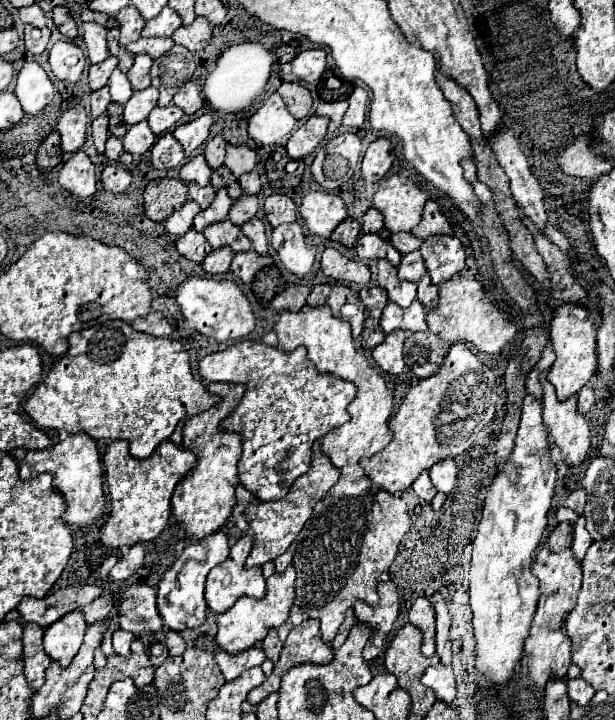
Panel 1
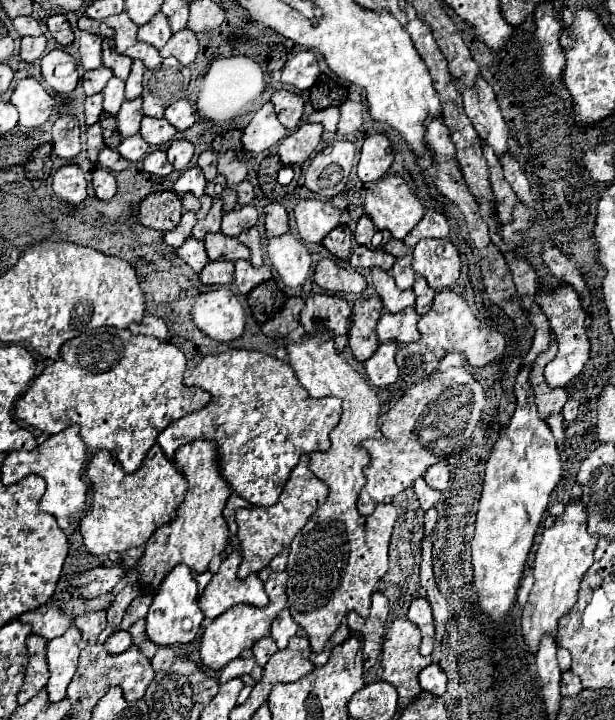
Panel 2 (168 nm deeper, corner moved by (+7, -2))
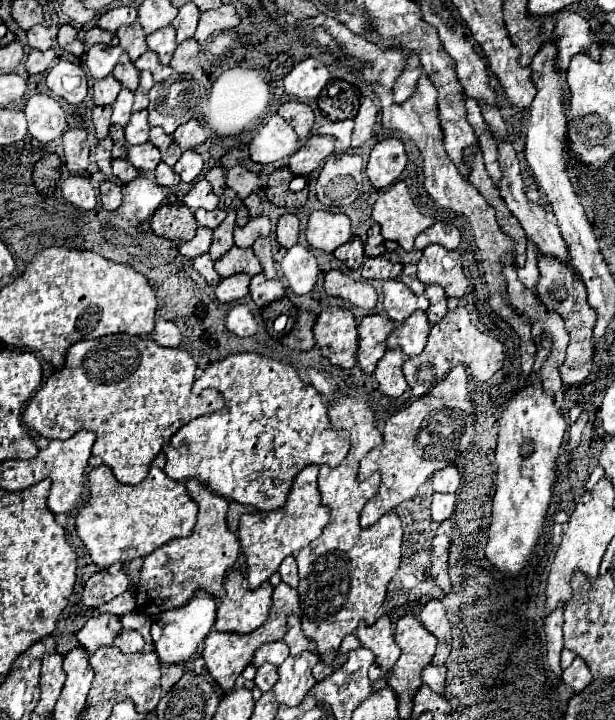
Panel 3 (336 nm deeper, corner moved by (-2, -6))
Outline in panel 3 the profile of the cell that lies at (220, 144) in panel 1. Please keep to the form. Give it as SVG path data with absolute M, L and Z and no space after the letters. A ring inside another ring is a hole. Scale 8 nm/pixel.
M211 168L205 178L209 180L209 184L213 186L213 192L217 196L221 196L225 192L225 170L223 168Z

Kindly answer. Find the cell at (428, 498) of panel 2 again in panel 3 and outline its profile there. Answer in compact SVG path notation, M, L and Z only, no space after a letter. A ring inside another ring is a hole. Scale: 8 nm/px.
M433 494L433 504L431 504L431 514L435 522L443 522L453 514L455 506L455 494Z

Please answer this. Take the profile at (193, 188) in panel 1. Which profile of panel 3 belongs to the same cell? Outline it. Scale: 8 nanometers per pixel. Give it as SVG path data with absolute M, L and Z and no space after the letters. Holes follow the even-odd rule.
M215 208L215 210L211 210L211 212L207 212L207 210L195 210L195 218L197 218L197 222L199 222L199 226L205 226L205 228L211 228L211 230L215 230L223 220L225 220L225 216L227 216L227 212L225 210L221 210L221 208Z

